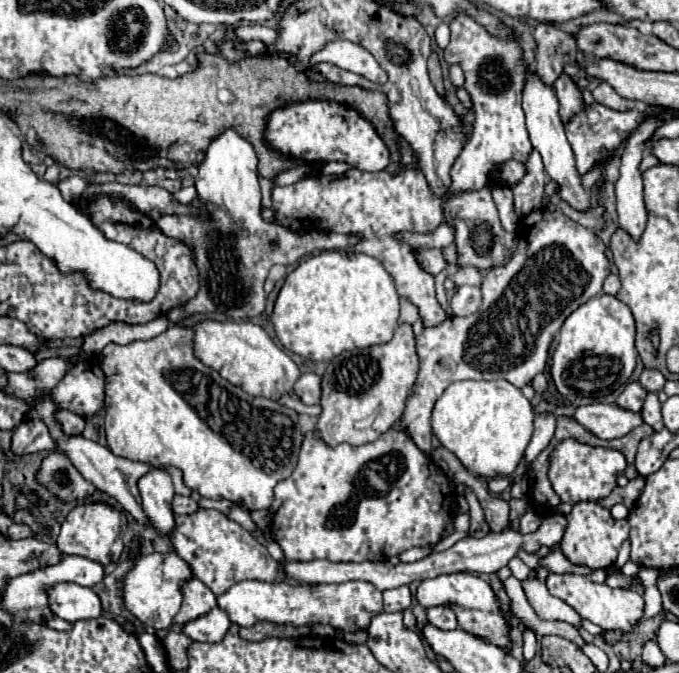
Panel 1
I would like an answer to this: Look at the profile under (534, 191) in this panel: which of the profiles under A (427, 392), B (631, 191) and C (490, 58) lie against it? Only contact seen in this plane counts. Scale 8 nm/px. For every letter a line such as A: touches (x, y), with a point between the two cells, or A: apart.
A: touches (529, 213)
B: apart
C: touches (527, 154)

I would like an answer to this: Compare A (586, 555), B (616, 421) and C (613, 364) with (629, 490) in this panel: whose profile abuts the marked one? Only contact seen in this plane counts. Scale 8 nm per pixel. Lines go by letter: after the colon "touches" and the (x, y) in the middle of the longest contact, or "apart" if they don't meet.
A: touches (602, 505)
B: apart
C: apart

